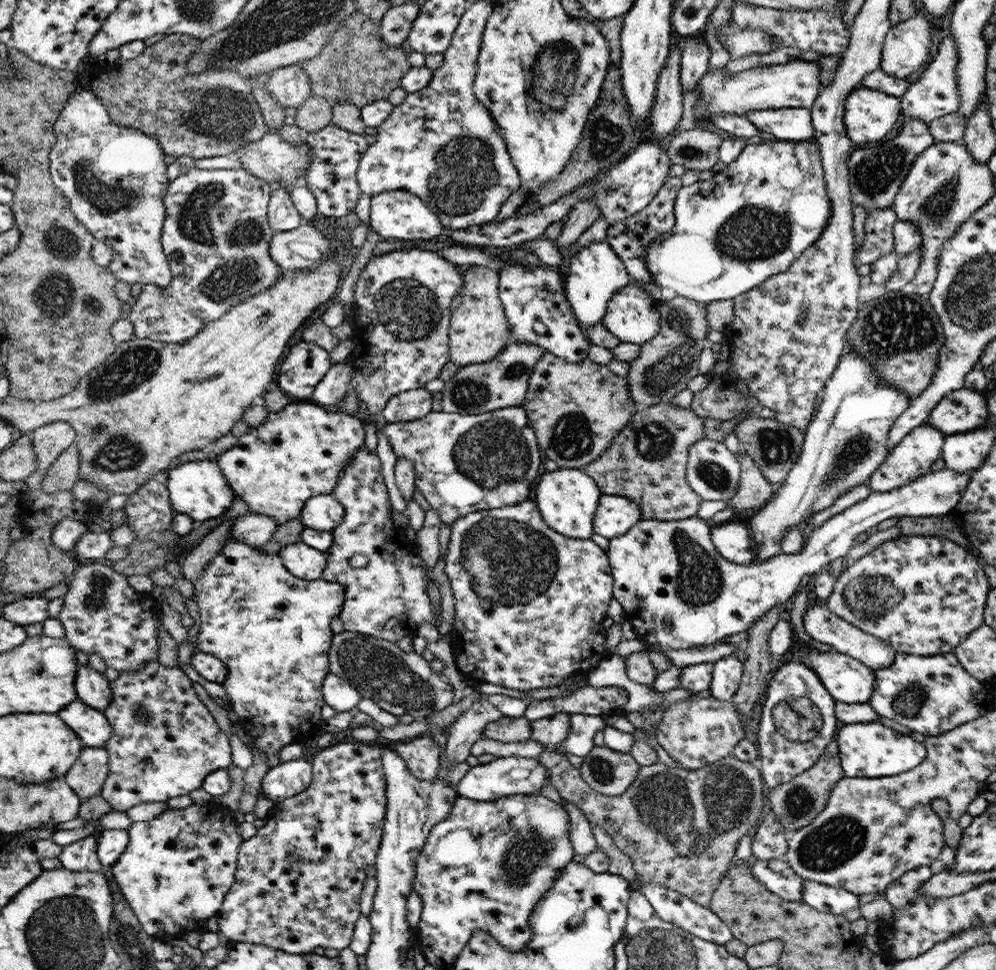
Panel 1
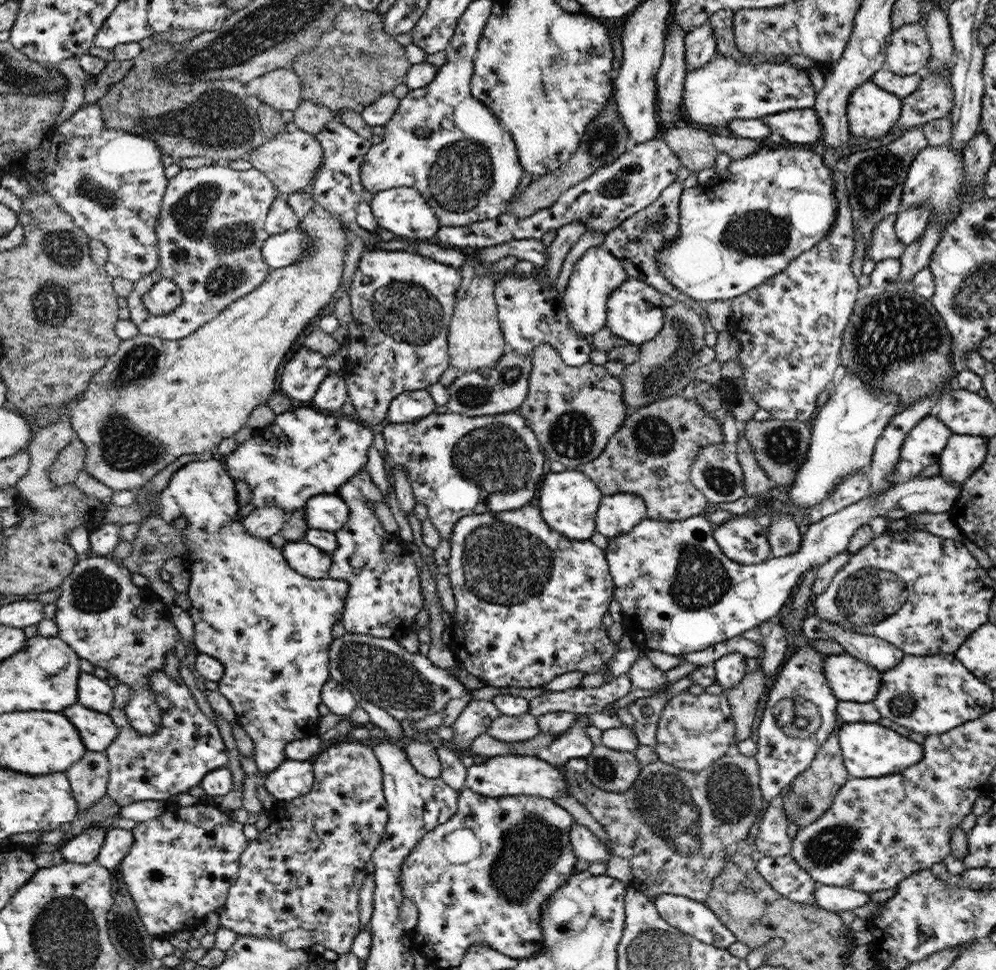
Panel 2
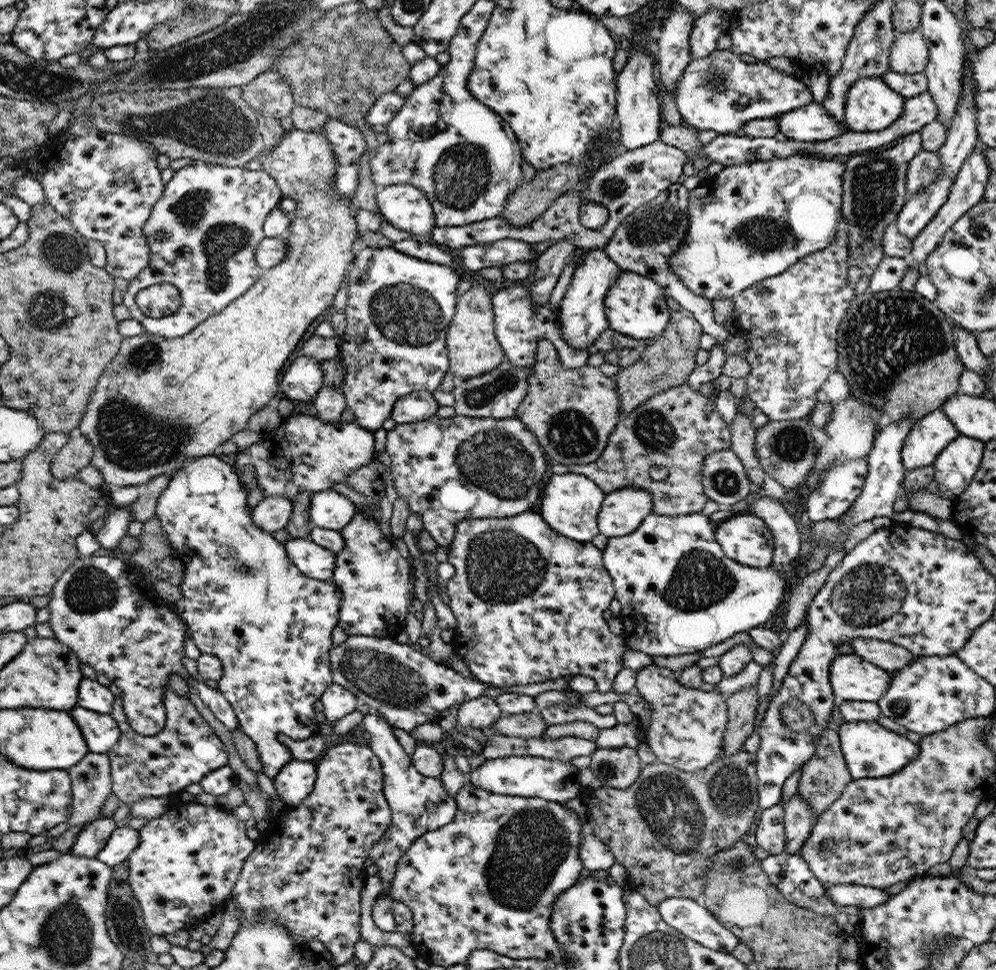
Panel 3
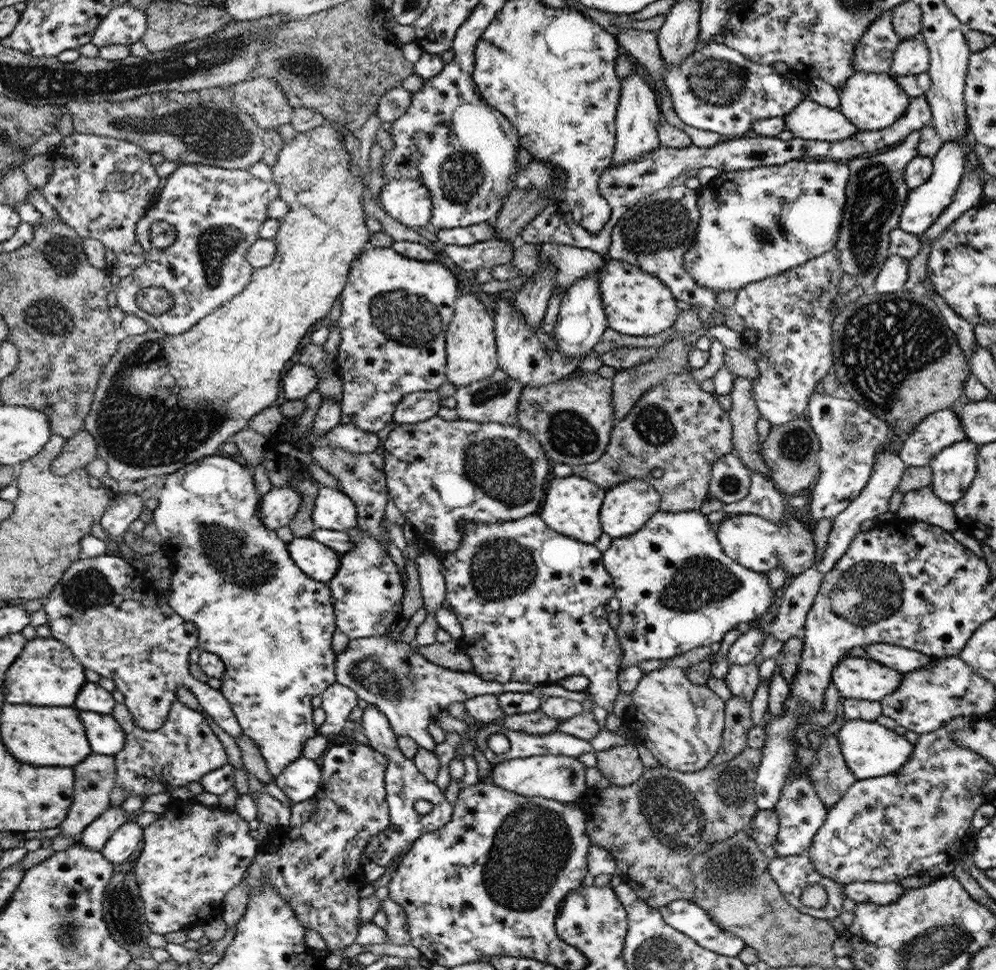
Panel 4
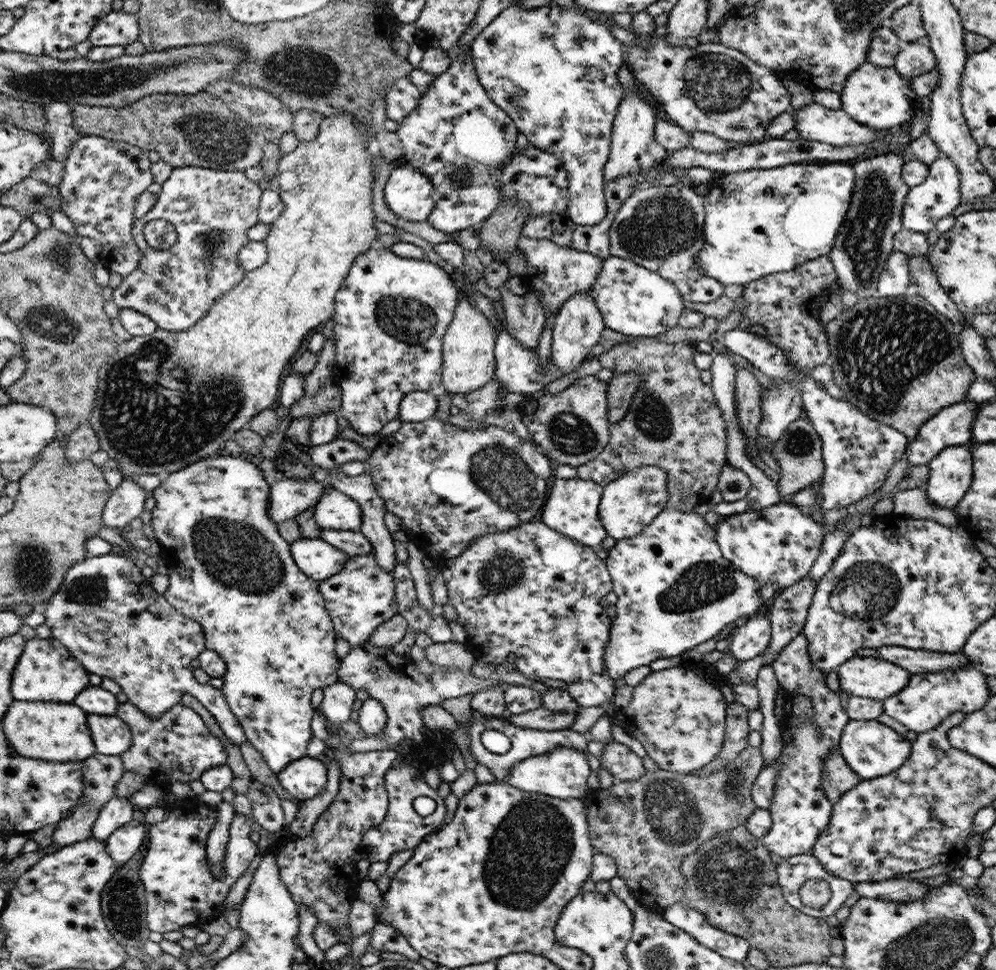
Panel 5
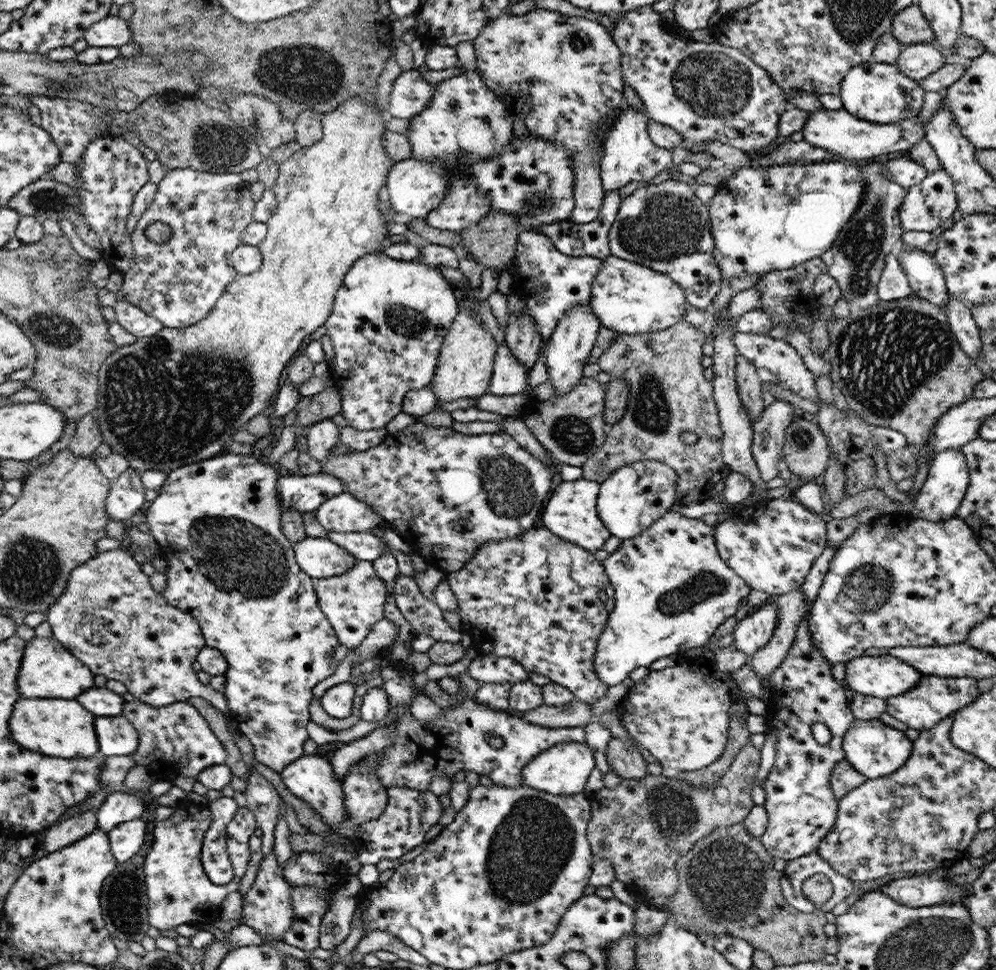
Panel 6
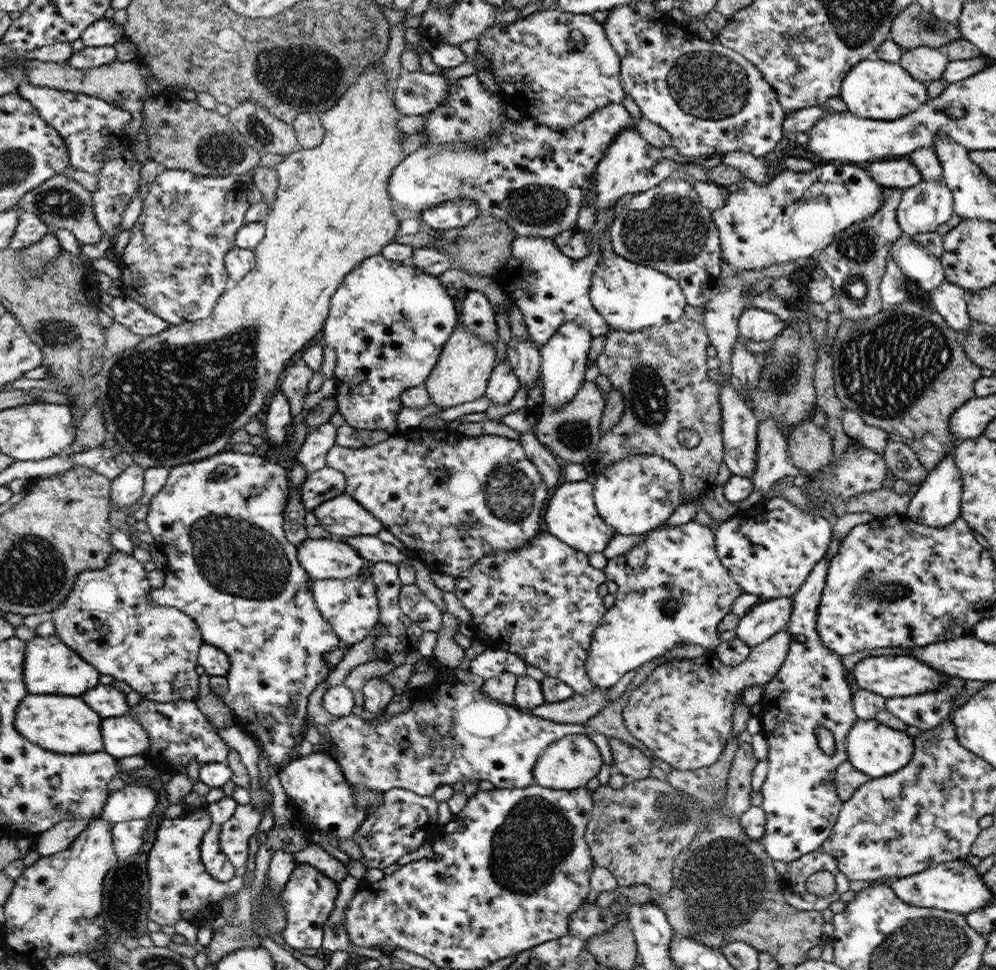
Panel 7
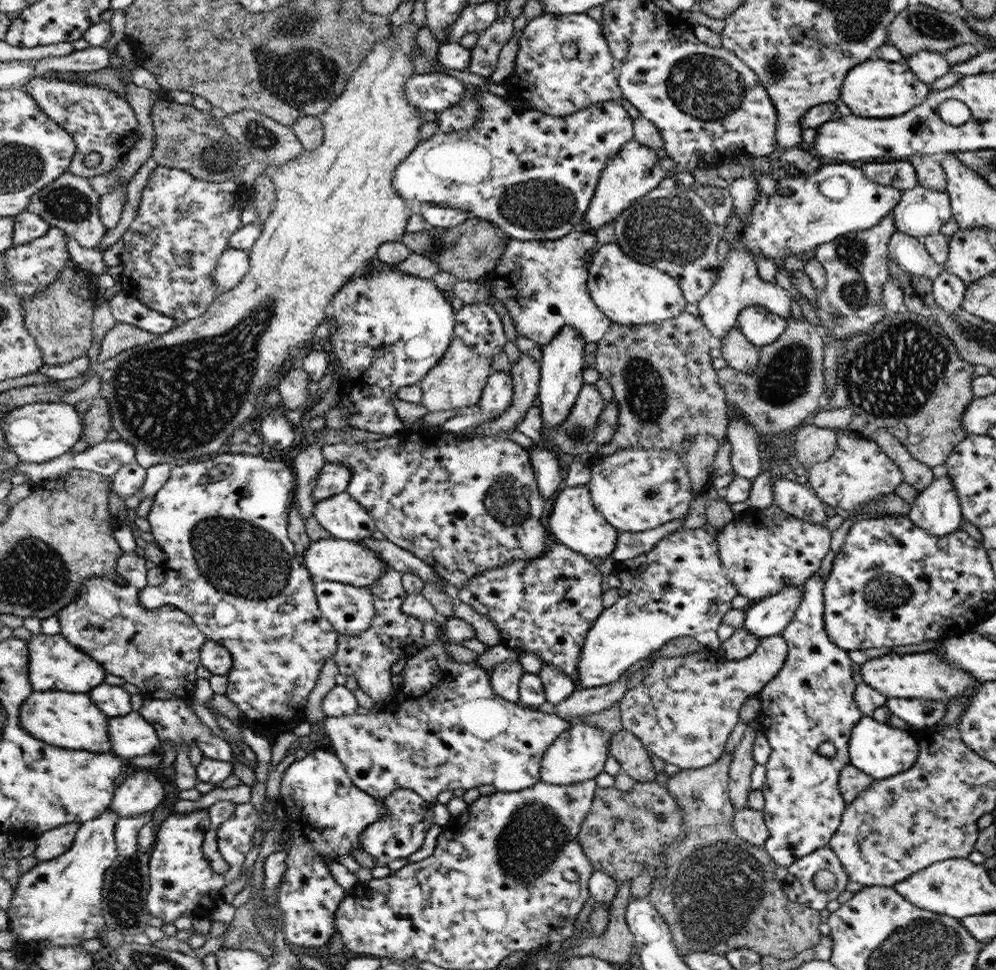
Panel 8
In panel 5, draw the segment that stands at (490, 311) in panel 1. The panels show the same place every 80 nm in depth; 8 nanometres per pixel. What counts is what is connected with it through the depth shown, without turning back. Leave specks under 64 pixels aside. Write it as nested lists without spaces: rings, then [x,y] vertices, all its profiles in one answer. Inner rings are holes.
[[[468,299],[456,306],[456,322],[448,325],[448,338],[443,338],[443,380],[441,384],[453,395],[466,394],[484,386],[495,376],[497,360],[495,342],[498,333],[492,323]]]

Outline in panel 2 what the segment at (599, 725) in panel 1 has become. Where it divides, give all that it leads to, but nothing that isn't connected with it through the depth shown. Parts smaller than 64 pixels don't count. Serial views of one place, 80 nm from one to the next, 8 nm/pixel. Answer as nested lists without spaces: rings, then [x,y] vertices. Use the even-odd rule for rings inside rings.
[[[588,715],[578,716],[573,725],[548,746],[539,748],[536,756],[546,762],[562,766],[571,758],[586,758],[595,748],[595,742],[587,733],[587,726],[592,725]]]

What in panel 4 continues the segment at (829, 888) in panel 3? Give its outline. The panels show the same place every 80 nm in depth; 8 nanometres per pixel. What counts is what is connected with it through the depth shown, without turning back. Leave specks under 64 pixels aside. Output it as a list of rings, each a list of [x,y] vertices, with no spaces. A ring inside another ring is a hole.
[[[852,882],[844,885],[844,895],[856,904],[888,905],[900,900],[906,892],[908,892],[908,889],[894,882]]]

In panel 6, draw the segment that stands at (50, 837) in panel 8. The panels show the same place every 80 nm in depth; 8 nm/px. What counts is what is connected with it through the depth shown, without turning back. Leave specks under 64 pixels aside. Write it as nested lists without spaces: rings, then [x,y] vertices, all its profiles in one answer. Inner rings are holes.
[[[89,812],[54,824],[45,833],[42,848],[49,853],[74,845],[97,828],[98,815]]]

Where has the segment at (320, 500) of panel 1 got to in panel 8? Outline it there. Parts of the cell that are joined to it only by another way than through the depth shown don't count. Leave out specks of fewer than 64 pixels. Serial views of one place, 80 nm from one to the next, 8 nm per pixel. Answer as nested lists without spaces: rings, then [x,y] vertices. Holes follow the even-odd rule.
[[[346,491],[316,502],[313,516],[334,539],[361,542],[378,529],[371,513]]]

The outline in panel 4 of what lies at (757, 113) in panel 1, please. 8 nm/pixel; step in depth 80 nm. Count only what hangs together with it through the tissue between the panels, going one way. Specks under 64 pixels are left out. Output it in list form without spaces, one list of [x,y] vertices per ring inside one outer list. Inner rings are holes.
[[[805,98],[783,119],[785,129],[804,140],[836,142],[858,132],[838,109],[822,106],[810,98]]]

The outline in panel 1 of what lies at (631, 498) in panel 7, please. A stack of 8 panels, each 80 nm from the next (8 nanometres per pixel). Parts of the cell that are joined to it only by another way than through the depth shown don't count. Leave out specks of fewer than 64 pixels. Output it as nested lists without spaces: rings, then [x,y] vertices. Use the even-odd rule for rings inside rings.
[[[602,495],[595,512],[594,531],[606,539],[622,537],[642,520],[638,503],[623,495]]]

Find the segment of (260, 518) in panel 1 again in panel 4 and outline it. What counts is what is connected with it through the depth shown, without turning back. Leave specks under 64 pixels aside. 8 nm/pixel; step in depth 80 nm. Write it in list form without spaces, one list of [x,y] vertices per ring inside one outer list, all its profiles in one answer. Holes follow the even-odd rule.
[[[292,486],[272,488],[261,502],[262,521],[272,530],[280,529],[294,518],[301,502],[302,497]]]

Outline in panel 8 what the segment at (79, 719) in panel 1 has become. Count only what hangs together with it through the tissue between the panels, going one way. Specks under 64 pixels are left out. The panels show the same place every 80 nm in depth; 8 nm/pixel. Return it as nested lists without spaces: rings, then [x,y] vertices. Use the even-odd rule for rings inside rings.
[[[132,711],[121,717],[110,718],[110,737],[114,743],[116,756],[128,760],[134,756],[144,756],[160,751],[158,730],[139,712]]]

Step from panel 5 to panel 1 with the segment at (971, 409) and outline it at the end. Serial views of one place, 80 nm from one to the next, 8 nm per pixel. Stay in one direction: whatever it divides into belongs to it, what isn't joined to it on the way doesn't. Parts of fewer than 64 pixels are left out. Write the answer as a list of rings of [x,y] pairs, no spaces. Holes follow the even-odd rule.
[[[928,422],[914,428],[903,440],[892,450],[878,469],[869,477],[868,484],[873,492],[890,492],[891,490],[902,489],[902,487],[924,477],[930,472],[932,464],[940,458],[946,435]]]

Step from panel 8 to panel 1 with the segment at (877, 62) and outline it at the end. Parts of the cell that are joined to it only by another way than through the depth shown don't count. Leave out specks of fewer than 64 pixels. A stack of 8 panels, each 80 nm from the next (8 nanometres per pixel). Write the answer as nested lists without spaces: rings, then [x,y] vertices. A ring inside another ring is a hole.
[[[860,86],[844,101],[844,126],[854,144],[884,138],[896,124],[901,99],[891,94]]]

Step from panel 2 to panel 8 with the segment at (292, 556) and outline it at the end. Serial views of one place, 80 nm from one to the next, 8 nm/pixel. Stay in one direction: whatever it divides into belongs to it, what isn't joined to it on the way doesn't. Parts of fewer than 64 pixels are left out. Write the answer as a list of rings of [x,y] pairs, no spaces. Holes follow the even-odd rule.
[[[334,538],[312,541],[310,548],[306,548],[306,551],[308,552],[304,554],[302,563],[310,571],[315,581],[334,581],[357,587],[369,587],[374,585],[388,568],[387,563],[380,559],[372,548],[358,541]]]

